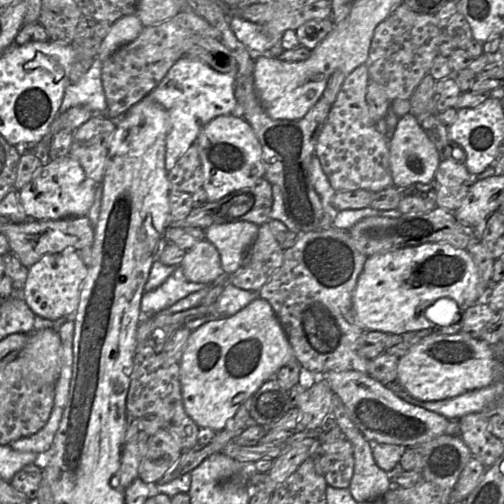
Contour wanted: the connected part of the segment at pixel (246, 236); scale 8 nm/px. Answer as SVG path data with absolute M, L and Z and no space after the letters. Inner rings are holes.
M239 221L211 225L205 230L206 239L219 252L224 274L231 275L238 269L246 250L257 236L258 228L254 223Z

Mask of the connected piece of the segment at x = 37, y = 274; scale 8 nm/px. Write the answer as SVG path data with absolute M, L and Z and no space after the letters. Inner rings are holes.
M65 248L61 252L47 253L28 268L22 298L36 315L49 320L74 315L87 273L88 269L82 262L77 250Z

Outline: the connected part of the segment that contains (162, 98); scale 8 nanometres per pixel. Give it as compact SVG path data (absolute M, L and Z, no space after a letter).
M187 56L179 58L161 82L146 97L160 104L167 111L169 117L165 154L167 172L174 167L179 157L195 143L199 133L208 122L220 115L238 114L233 75L217 72L206 63Z

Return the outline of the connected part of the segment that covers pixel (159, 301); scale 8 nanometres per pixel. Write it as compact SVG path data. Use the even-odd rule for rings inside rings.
M177 266L173 273L156 289L144 292L141 298L141 315L155 315L186 296L210 285L189 281Z

